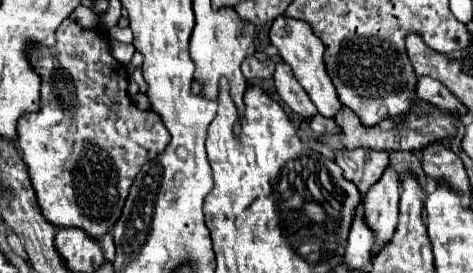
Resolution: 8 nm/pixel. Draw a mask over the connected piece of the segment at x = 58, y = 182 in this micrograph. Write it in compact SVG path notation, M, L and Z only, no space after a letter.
M64 19L58 27L54 47L30 51L30 61L42 77L40 113L24 115L18 121L18 149L28 167L44 219L56 227L78 227L98 241L118 221L138 169L158 155L170 141L158 115L152 111L140 111L130 101L126 93L128 71L110 55L106 41L108 37L104 31L88 31L78 23Z

